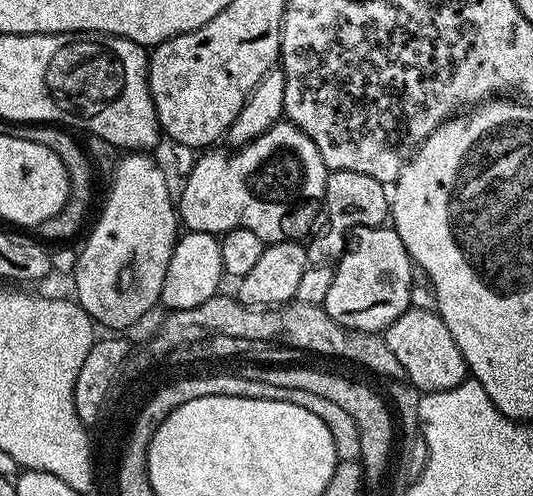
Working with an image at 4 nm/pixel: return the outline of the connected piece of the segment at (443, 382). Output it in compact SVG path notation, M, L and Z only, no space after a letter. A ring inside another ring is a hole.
M414 306L401 313L385 331L385 339L389 350L393 350L397 362L401 362L406 383L418 388L420 393L440 392L453 390L461 381L468 379L469 369L457 342L453 342L453 334L449 334L449 326L439 316L438 311L429 308L416 308Z

